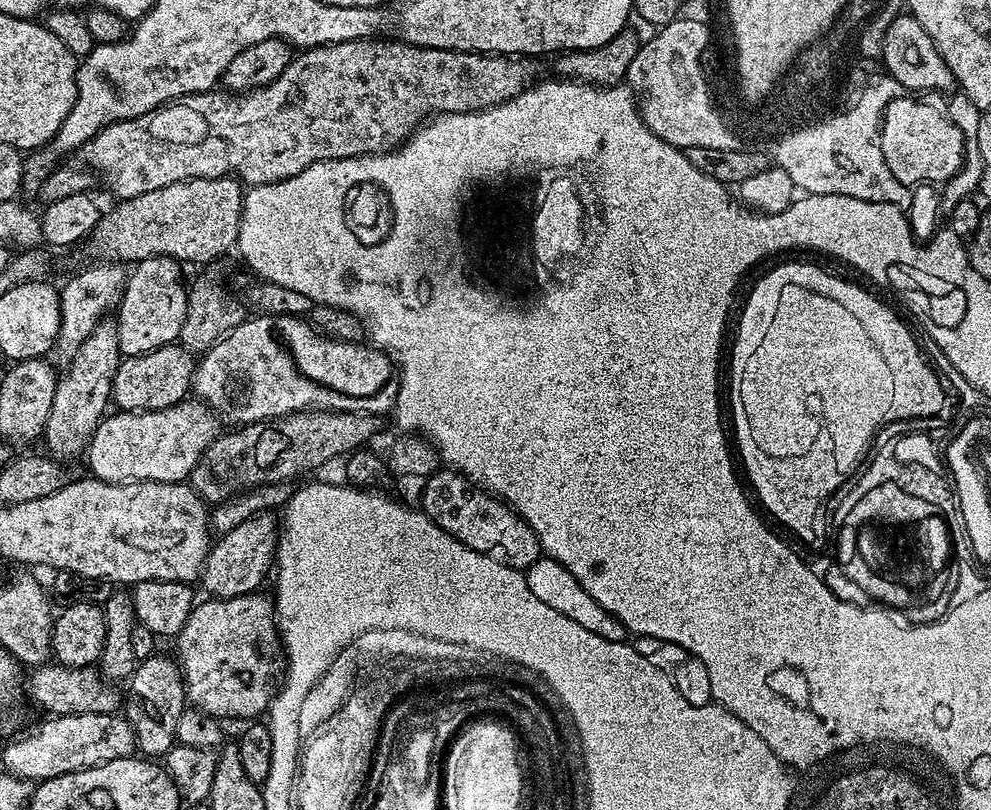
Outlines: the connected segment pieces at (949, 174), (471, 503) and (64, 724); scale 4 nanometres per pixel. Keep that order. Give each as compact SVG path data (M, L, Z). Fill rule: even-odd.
M907 96L904 98L898 98L891 102L891 104L887 107L885 112L885 121L882 126L882 130L880 132L880 145L883 150L883 157L886 158L886 164L890 167L890 172L894 174L894 178L898 179L904 185L908 187L915 187L920 183L933 183L933 184L941 184L940 182L946 180L946 182L951 181L954 176L956 176L962 168L964 162L964 135L959 128L959 125L953 120L948 120L947 116L938 108L936 108L932 104L928 104L926 102L918 102L915 97Z
M436 470L423 481L422 511L436 527L465 544L470 551L484 554L504 566L527 570L535 560L541 559L540 543L531 526L499 496L487 490L474 490L473 485L455 470L444 471L448 472Z
M117 713L84 714L48 718L38 730L11 739L2 752L2 762L9 775L39 782L62 774L93 768L106 762L135 755L136 738L131 724Z

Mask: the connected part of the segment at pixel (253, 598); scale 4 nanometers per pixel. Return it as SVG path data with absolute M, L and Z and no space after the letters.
M263 591L244 593L238 597L224 599L204 598L204 601L193 607L186 626L175 637L175 655L182 665L184 674L184 691L186 700L193 708L200 708L206 714L217 718L237 716L247 721L259 714L267 713L272 697L278 691L286 660L282 655L280 633L277 631L276 609L271 595L263 596Z

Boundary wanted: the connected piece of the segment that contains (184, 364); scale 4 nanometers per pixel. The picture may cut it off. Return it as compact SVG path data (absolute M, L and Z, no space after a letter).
M179 343L167 344L146 354L123 357L112 379L111 403L122 412L153 412L172 408L192 392L197 361Z

